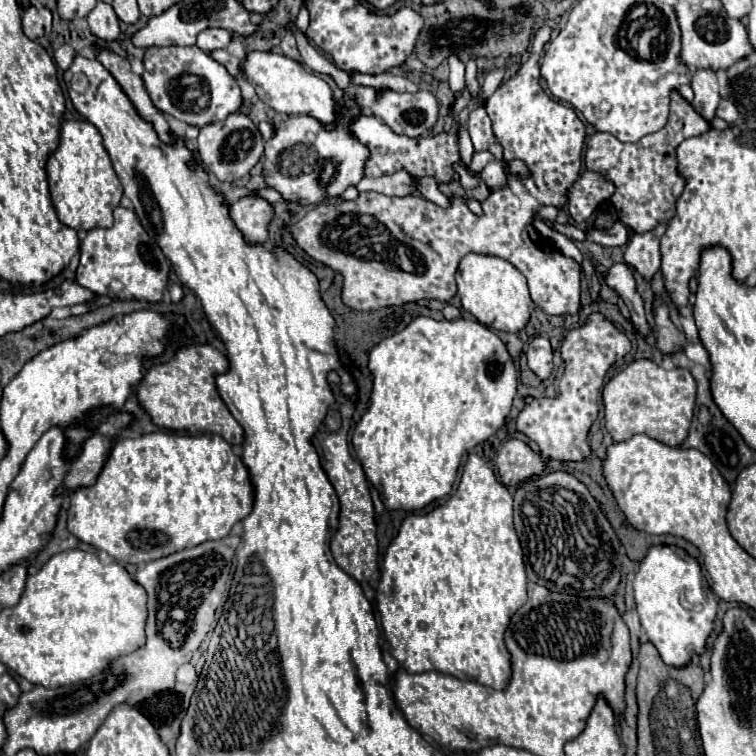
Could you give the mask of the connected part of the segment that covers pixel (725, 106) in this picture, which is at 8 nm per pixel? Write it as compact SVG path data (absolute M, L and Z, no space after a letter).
M725 95L725 97L721 99L721 105L719 105L719 109L716 111L716 117L725 119L727 123L735 123L735 121L739 119L739 111L737 111L735 103L731 103L729 95Z

